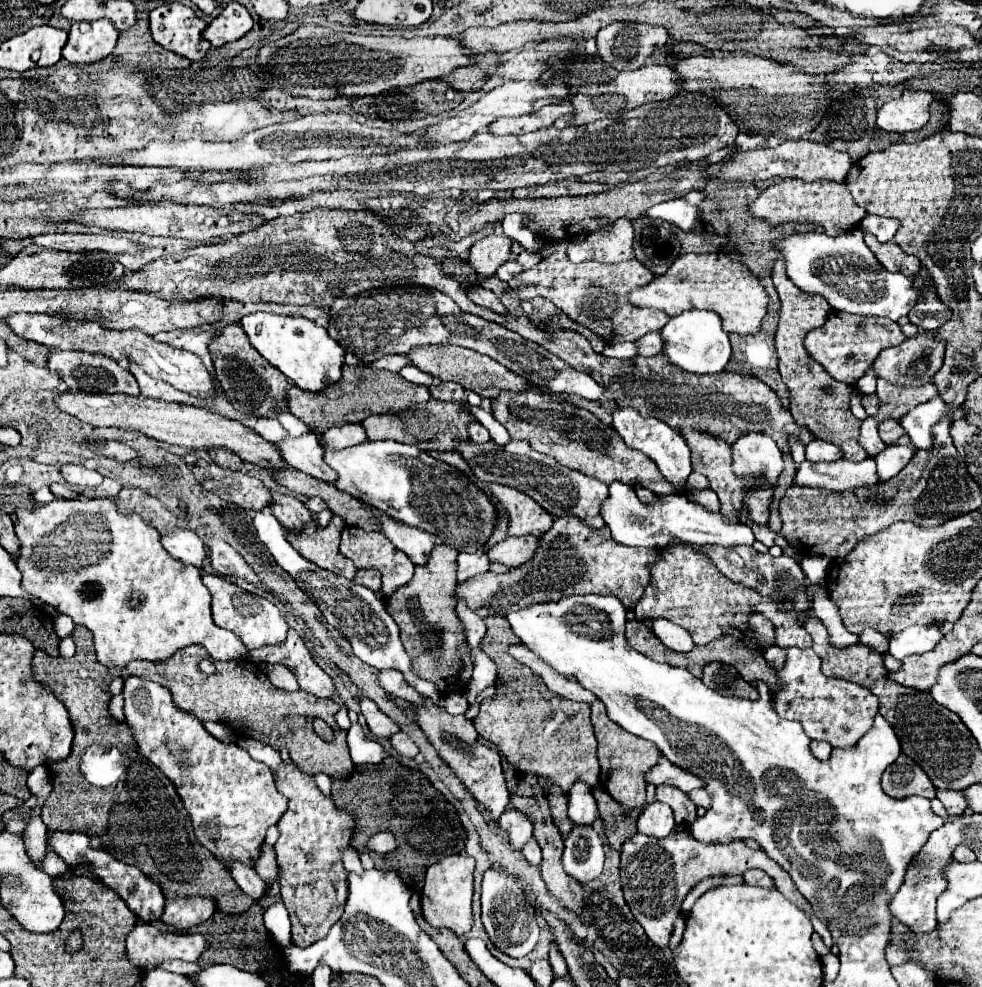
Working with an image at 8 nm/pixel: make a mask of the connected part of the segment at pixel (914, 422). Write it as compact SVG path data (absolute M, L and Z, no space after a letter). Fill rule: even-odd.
M933 398L929 402L923 402L909 410L905 418L901 418L901 426L907 430L911 442L917 448L929 450L933 446L933 436L931 428L941 420L941 418L953 418L957 420L966 415L963 408L949 409L948 405L941 398Z

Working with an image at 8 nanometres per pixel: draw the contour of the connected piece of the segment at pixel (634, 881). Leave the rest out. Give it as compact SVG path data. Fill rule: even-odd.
M675 826L673 832L663 840L637 832L635 836L629 838L629 842L625 842L623 854L621 854L621 882L623 882L625 900L627 900L633 916L637 918L637 922L645 928L645 934L649 936L649 940L653 944L657 944L661 950L665 950L669 944L669 936L673 932L673 922L681 912L681 902L683 902L685 894L699 880L709 878L709 876L743 874L745 870L751 870L751 868L761 868L773 878L775 888L785 898L795 902L811 918L815 932L823 938L825 946L831 950L833 940L831 940L831 932L825 926L825 922L821 922L813 916L811 904L795 888L791 876L775 860L771 860L763 850L751 850L745 846L745 842L701 844L695 838L691 838L691 834L687 832L685 826Z

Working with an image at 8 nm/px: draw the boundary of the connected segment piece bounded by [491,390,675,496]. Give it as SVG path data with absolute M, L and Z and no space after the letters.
M525 390L521 394L503 392L497 400L491 402L491 406L495 420L507 428L513 440L527 440L535 450L551 454L567 468L597 478L603 484L619 480L629 486L649 488L657 496L675 492L675 488L663 478L663 474L657 470L657 464L649 456L625 446L625 442L613 428L605 426L597 416L587 410L575 408L571 404L549 402L537 390Z

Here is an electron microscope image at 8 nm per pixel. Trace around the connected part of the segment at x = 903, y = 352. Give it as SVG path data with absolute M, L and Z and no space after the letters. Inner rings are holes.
M931 332L917 334L915 338L907 338L903 344L895 346L895 348L883 350L877 356L877 360L873 362L871 370L875 372L877 378L885 378L887 382L893 382L893 384L899 384L899 386L913 386L913 388L917 388L917 386L923 386L923 384L933 380L935 372L943 364L943 354L945 354L945 342L935 340Z

